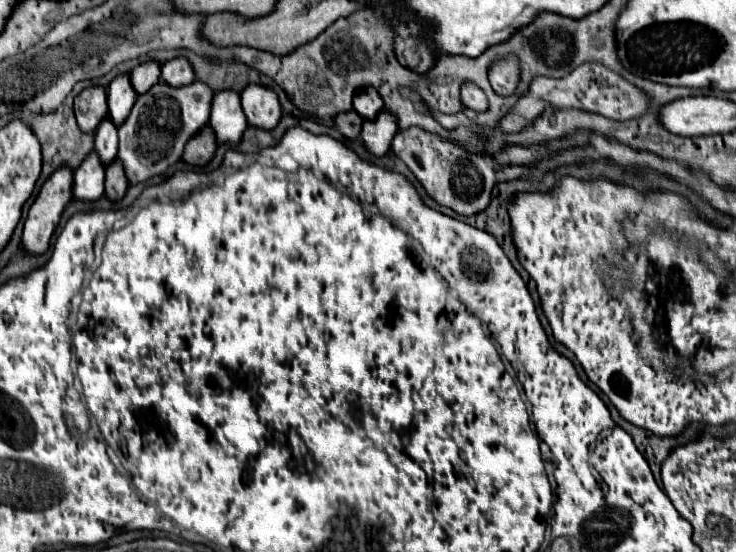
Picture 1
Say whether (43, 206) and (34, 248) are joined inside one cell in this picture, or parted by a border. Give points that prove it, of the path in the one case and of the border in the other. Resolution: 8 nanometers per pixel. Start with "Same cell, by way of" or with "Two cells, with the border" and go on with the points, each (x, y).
Same cell, by way of (33, 246)

